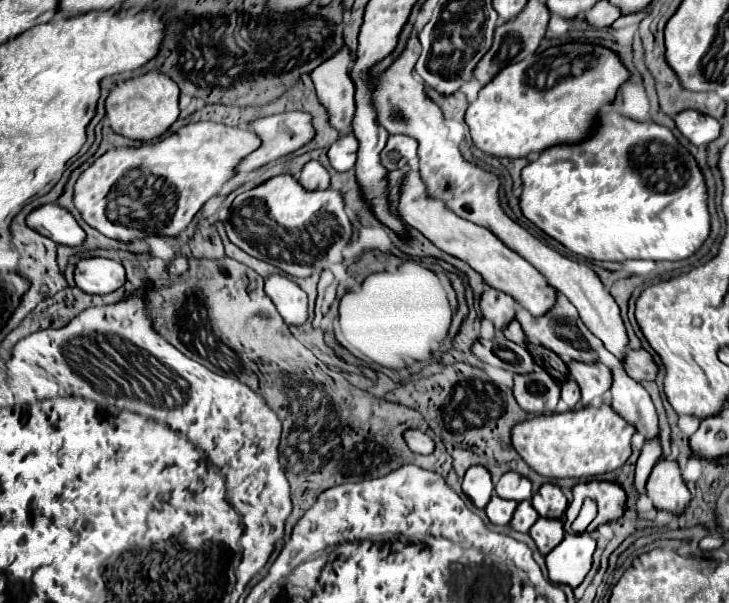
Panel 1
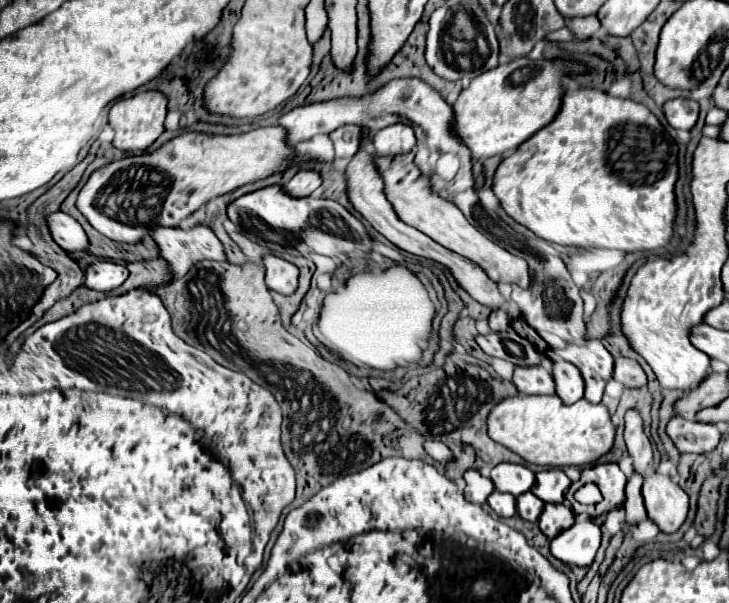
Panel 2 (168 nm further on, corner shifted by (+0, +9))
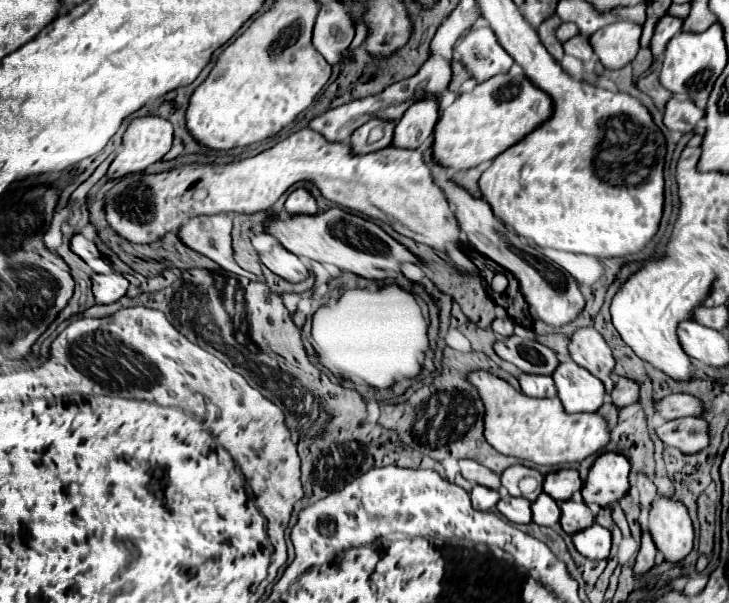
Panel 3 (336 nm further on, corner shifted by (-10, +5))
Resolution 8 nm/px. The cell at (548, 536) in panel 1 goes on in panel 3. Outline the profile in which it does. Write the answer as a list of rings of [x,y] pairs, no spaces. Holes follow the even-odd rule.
[[[566,500],[560,504],[562,516],[560,516],[560,526],[566,534],[576,534],[578,530],[584,530],[592,524],[592,512],[582,500]]]

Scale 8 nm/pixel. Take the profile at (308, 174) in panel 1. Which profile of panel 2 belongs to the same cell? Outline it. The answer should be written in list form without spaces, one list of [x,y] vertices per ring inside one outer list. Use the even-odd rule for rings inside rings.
[[[298,170],[296,176],[284,186],[286,194],[294,196],[294,198],[304,198],[310,196],[318,186],[320,186],[320,174],[314,170]]]

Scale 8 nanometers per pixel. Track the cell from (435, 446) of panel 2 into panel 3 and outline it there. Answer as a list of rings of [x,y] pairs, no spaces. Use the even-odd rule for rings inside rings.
[[[460,460],[460,472],[466,480],[470,480],[474,484],[482,484],[482,486],[490,486],[494,490],[500,490],[500,482],[498,482],[500,476],[474,460]]]

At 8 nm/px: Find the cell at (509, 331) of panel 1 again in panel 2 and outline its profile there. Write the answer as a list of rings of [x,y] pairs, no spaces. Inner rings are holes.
[[[492,310],[492,314],[488,316],[488,326],[490,326],[490,330],[494,330],[494,332],[502,332],[502,330],[508,330],[508,326],[510,326],[510,318],[508,318],[508,314],[504,312],[504,310]]]

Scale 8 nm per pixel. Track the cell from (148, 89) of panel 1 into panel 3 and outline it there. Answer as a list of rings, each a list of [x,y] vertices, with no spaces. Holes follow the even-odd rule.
[[[160,116],[134,118],[124,132],[122,150],[110,164],[106,176],[122,178],[158,162],[172,146],[174,128]]]

